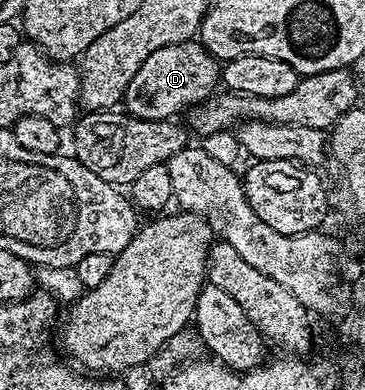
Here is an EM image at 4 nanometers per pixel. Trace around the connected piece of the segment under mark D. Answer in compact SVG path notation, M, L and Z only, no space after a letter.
M199 41L179 42L158 48L146 56L142 68L134 72L134 80L126 88L122 106L134 118L163 122L175 119L176 113L213 97L222 78L221 63Z

